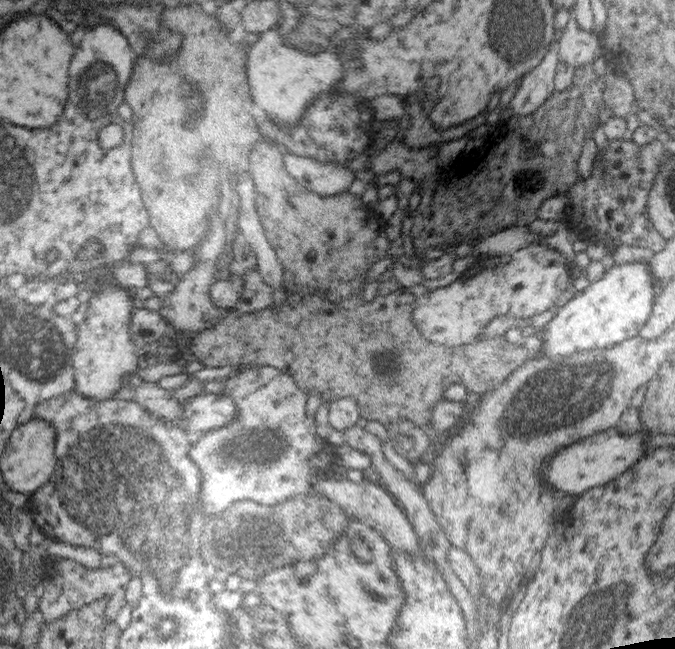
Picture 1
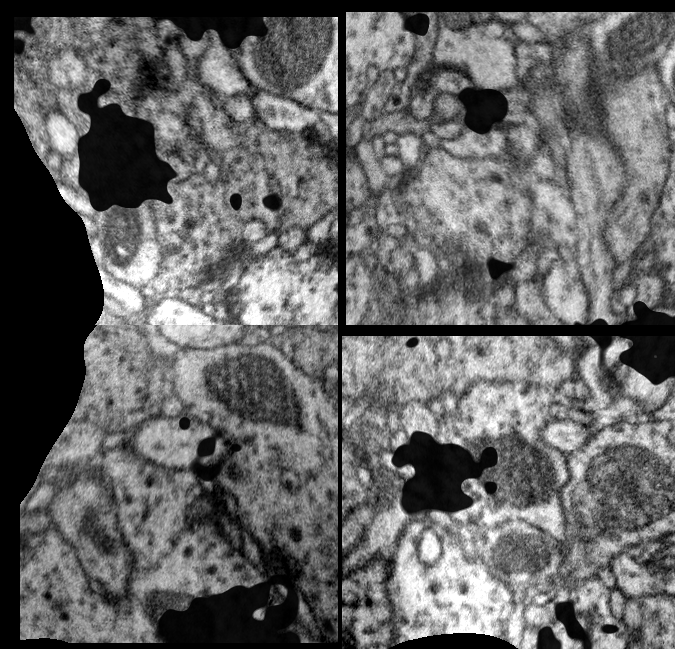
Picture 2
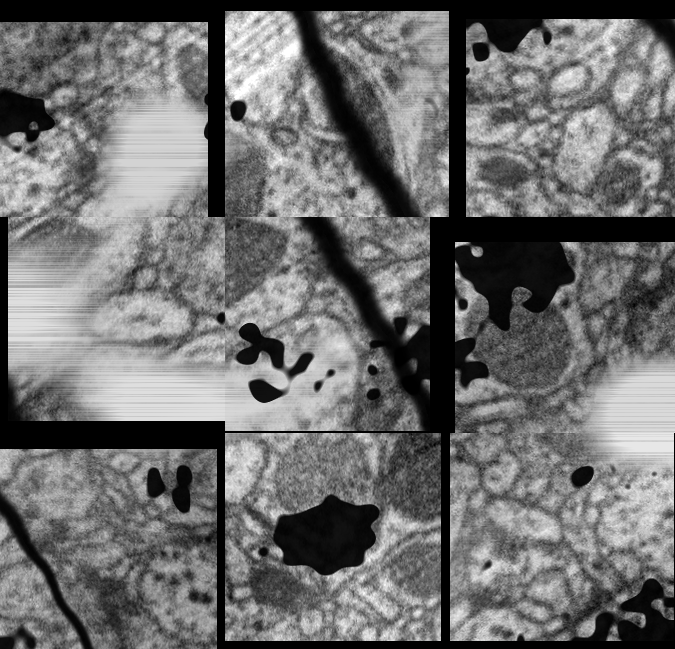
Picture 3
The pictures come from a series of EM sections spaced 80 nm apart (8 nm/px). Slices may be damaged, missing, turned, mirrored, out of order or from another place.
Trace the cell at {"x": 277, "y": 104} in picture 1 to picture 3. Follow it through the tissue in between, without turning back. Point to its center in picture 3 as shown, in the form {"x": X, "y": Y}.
{"x": 520, "y": 524}

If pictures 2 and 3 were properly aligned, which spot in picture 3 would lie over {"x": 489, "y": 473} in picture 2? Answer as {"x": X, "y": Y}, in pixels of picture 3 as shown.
{"x": 245, "y": 268}

